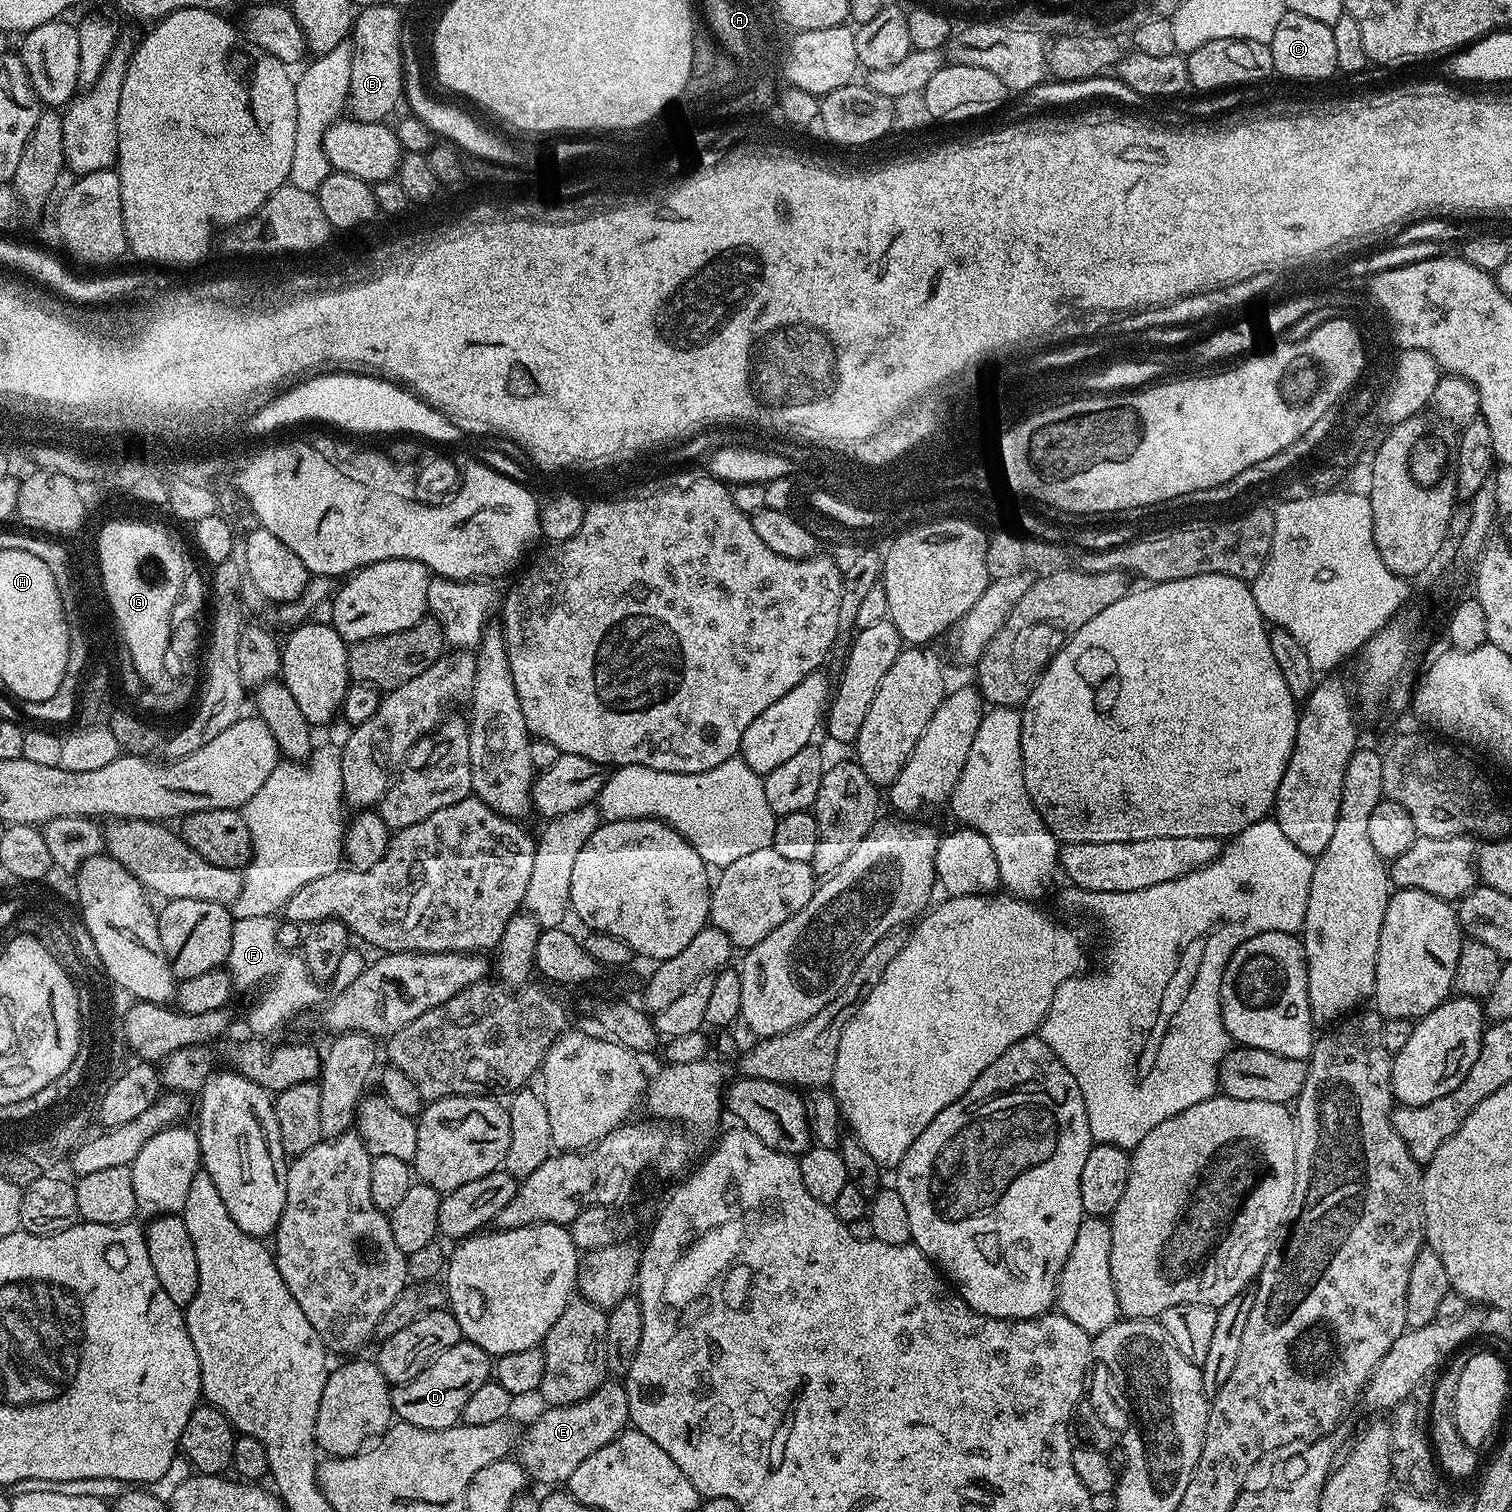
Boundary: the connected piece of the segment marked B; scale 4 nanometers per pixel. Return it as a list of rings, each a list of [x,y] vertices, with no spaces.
[[[372,4],[355,13],[350,33],[352,61],[347,107],[355,119],[371,124],[387,121],[404,96],[403,56],[400,45],[402,13],[392,4]]]

